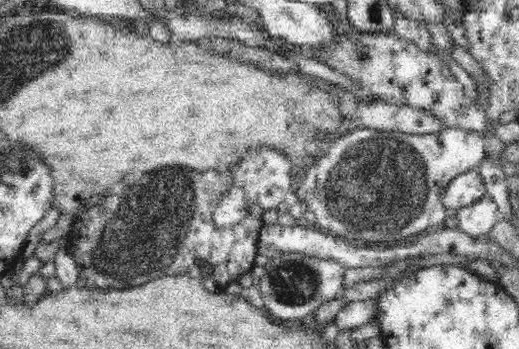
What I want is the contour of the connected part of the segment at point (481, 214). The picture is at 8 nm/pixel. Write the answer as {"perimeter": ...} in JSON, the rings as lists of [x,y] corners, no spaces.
{"perimeter":[[[487,195],[474,204],[459,209],[457,218],[458,227],[461,231],[480,239],[503,217],[501,217],[501,212],[491,196]]]}

